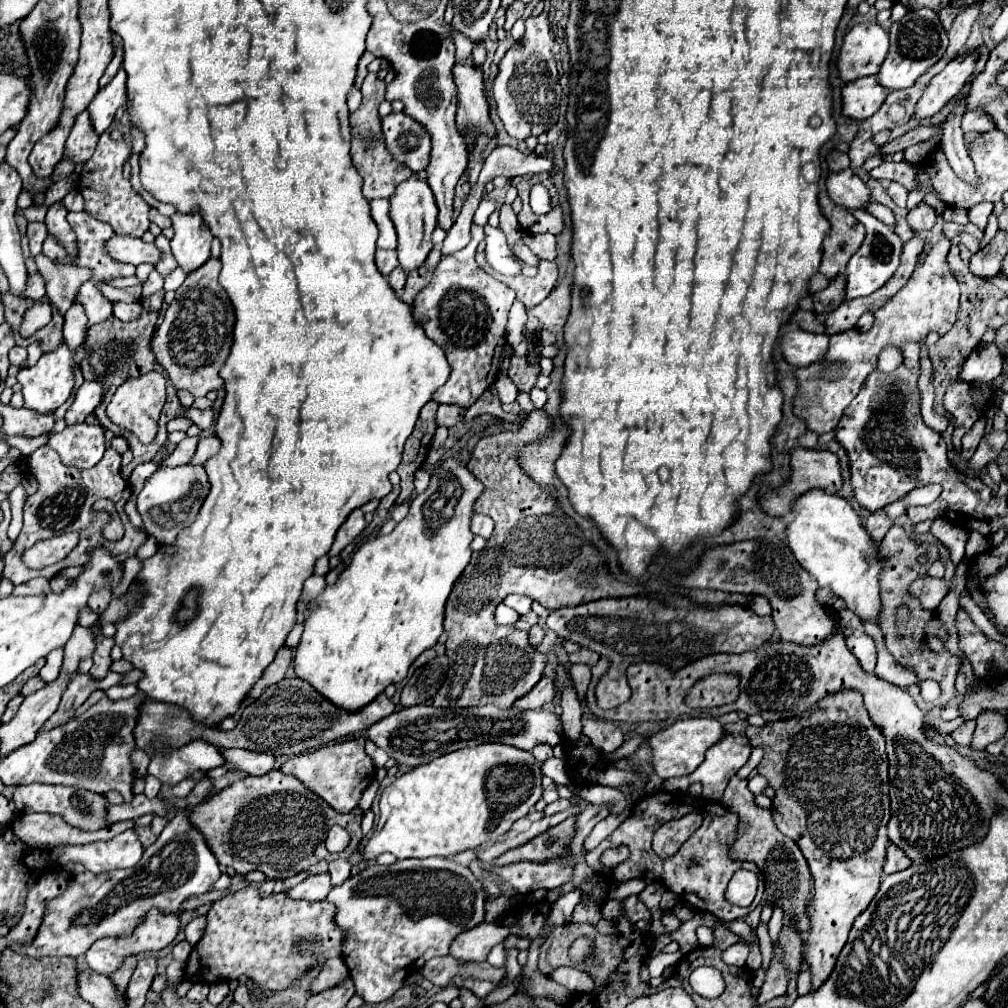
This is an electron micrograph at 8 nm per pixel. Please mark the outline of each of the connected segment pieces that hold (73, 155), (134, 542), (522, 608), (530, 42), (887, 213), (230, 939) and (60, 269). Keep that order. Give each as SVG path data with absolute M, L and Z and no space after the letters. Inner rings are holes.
M82 112L76 118L76 124L66 140L66 152L64 152L64 160L70 160L74 164L84 164L92 158L94 148L96 148L98 136L90 124L88 112Z
M50 446L38 448L34 454L30 454L26 458L26 462L28 462L28 470L38 478L40 490L36 494L32 494L26 500L26 504L24 504L24 526L22 526L22 530L18 534L18 540L16 540L14 548L6 554L6 566L4 566L2 578L8 578L8 580L14 582L14 586L18 586L18 584L24 584L24 582L28 582L30 578L36 578L36 576L52 578L62 568L86 564L90 560L88 556L92 554L92 550L100 548L100 540L104 540L100 536L100 524L96 524L96 514L92 512L92 504L98 498L112 500L114 506L116 506L116 510L118 510L118 514L120 514L120 520L124 524L124 536L122 536L122 540L118 540L118 542L106 542L104 550L108 550L118 562L124 562L126 558L130 558L130 556L136 554L136 548L146 540L146 534L134 530L132 524L128 522L126 514L124 514L124 504L126 504L126 500L130 496L130 484L120 476L120 454L116 454L116 450L108 448L106 454L104 454L104 458L92 470L82 470L82 472L64 466L60 462L60 456ZM68 532L78 532L80 540L78 540L76 548L64 558L62 566L58 564L58 566L50 566L46 570L32 570L32 568L28 568L22 562L24 550L28 550L30 546L34 546L38 540L52 538L52 536L58 536L58 534L68 534Z
M510 594L506 600L504 600L504 604L506 606L510 606L510 608L514 608L518 614L526 614L526 612L530 612L530 608L532 608L532 598L530 596L524 596L524 594Z
M542 12L540 16L526 20L524 38L516 42L500 62L500 72L492 84L492 98L496 100L498 116L504 122L506 132L516 140L540 136L558 122L562 88L558 82L552 46L554 36L548 26L548 14Z
M870 202L870 206L866 208L866 212L868 212L868 214L872 214L874 218L882 220L882 222L884 222L884 224L888 224L888 226L894 226L894 224L896 224L896 218L894 218L892 210L890 210L890 208L886 208L886 206L882 206L882 204L878 204L878 202Z
M246 886L214 902L206 918L206 932L186 962L186 978L190 982L214 984L244 974L256 982L258 1000L266 992L288 988L310 966L342 952L340 928L334 920L336 908L326 900L304 902L292 900L288 894L260 898L254 886Z
M44 254L36 256L36 266L42 278L46 280L46 296L50 302L64 314L76 298L76 290L82 282L90 280L90 268L78 268L70 264L56 264Z

